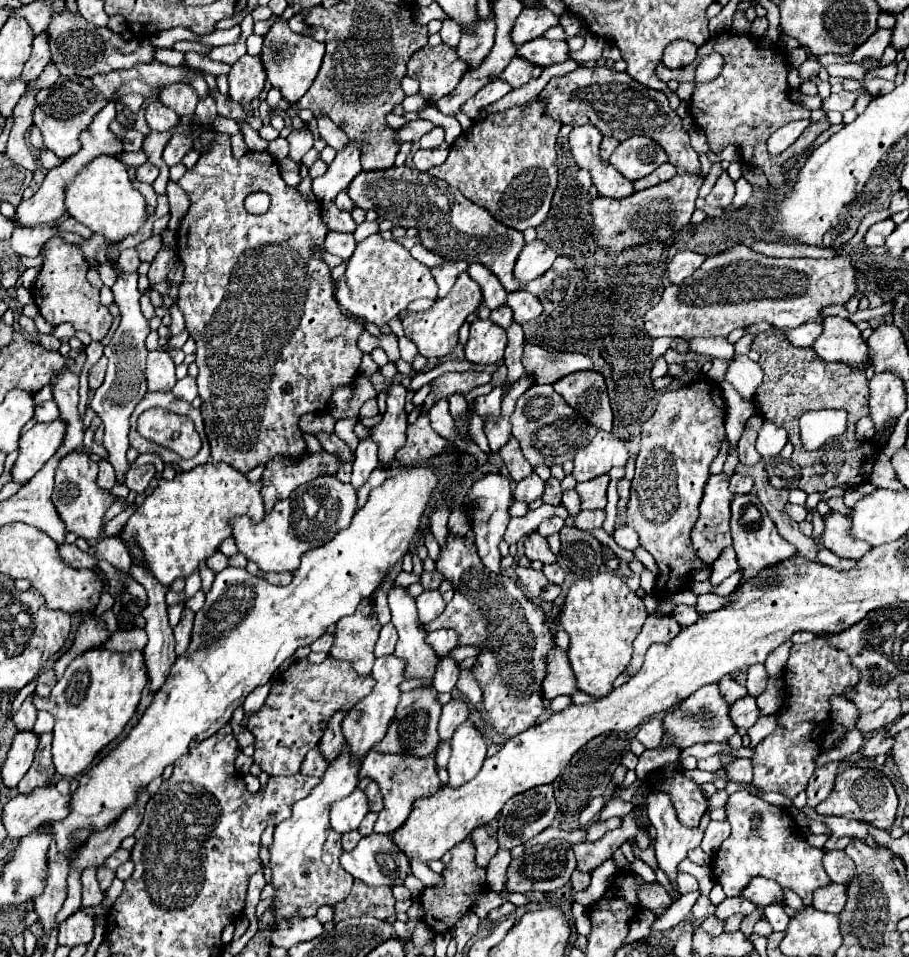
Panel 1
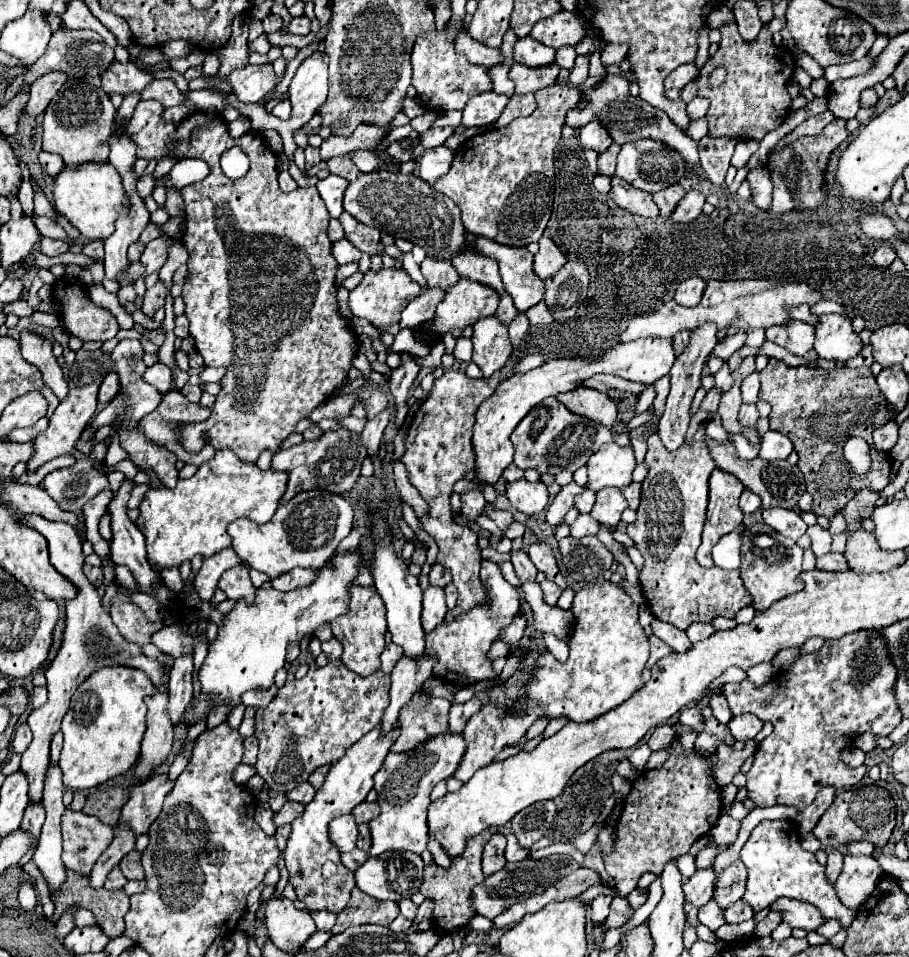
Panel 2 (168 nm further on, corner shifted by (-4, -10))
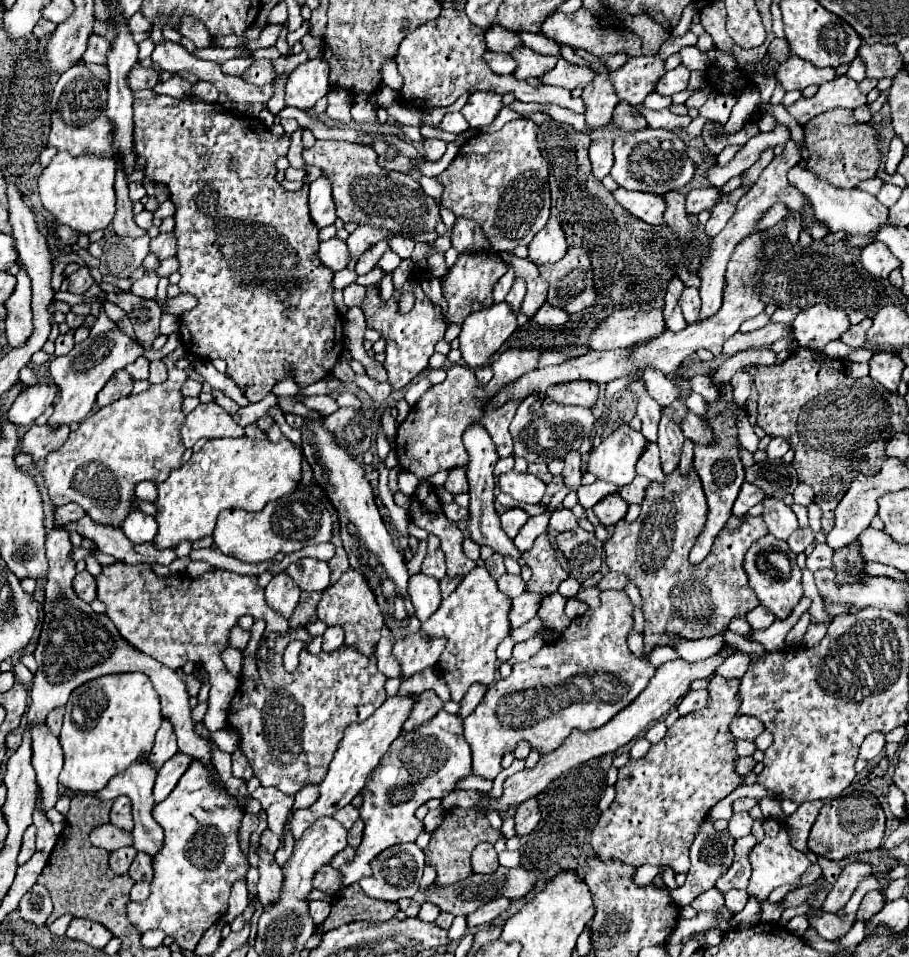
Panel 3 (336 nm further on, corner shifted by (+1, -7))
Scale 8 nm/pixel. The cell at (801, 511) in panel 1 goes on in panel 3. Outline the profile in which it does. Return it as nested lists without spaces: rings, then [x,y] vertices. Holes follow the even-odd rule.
[[[777,498],[763,500],[763,520],[769,532],[781,540],[787,540],[797,530],[795,512],[787,504],[783,504],[783,500]]]

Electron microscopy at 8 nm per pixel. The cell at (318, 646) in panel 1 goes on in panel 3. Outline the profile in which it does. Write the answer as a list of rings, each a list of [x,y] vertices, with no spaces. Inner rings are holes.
[[[331,626],[325,630],[323,634],[323,650],[337,650],[339,646],[343,646],[343,630],[339,630],[339,626]]]

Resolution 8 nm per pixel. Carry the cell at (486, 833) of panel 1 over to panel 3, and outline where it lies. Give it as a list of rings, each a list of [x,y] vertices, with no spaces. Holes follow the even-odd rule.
[[[489,842],[479,844],[471,854],[471,866],[473,866],[473,872],[481,872],[481,874],[495,872],[499,868],[499,862],[497,862],[497,852],[493,844]]]

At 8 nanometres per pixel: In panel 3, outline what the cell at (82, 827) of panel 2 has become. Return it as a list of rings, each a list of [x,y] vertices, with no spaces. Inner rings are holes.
[[[113,824],[97,826],[89,834],[89,840],[91,840],[93,846],[107,848],[107,850],[117,850],[117,848],[123,848],[123,846],[131,846],[131,842],[133,842],[133,838],[131,838],[129,832],[113,826]]]

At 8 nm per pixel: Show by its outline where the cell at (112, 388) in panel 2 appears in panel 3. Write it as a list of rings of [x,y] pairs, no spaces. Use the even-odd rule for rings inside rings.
[[[117,370],[113,376],[111,376],[111,382],[107,382],[107,386],[99,392],[99,398],[97,398],[97,406],[103,408],[123,396],[129,396],[133,390],[133,380],[131,376],[125,372],[125,370]]]

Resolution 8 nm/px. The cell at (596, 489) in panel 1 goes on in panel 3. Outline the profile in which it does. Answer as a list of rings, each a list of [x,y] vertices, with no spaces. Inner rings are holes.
[[[607,494],[603,502],[597,502],[593,506],[593,512],[603,522],[603,526],[613,526],[615,522],[623,520],[627,512],[627,502],[619,494]]]

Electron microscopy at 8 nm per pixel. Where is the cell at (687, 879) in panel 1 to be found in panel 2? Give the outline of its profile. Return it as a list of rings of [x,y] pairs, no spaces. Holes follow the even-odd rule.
[[[698,869],[684,885],[684,895],[686,901],[694,907],[702,907],[712,899],[714,893],[714,881],[716,881],[716,873],[714,869]]]

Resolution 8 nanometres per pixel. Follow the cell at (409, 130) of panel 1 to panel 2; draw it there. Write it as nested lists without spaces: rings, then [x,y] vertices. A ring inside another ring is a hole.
[[[432,127],[426,133],[422,133],[422,147],[432,149],[432,147],[442,145],[454,131],[456,127]]]

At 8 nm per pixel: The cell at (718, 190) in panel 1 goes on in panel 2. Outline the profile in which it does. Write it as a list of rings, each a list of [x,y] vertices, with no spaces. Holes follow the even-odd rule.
[[[706,135],[700,139],[700,143],[698,143],[700,167],[704,169],[706,177],[714,185],[720,185],[720,187],[724,185],[724,177],[726,177],[726,171],[730,167],[730,159],[732,159],[736,143],[738,143],[736,137]]]

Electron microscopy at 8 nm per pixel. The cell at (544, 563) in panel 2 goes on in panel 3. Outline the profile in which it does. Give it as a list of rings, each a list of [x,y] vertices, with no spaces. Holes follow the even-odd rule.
[[[541,534],[535,540],[533,548],[523,552],[523,560],[533,570],[533,576],[527,582],[527,590],[553,594],[553,592],[557,592],[559,584],[565,578],[569,578],[569,574],[559,566],[555,550],[553,550],[547,534]]]

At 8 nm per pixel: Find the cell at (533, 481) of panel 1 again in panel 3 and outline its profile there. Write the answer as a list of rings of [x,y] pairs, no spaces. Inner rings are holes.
[[[515,470],[499,476],[499,488],[519,504],[539,504],[545,494],[545,484],[537,476],[529,472],[519,474]]]

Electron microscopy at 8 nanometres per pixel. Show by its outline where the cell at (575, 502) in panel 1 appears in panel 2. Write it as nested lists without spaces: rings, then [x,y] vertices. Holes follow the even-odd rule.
[[[584,489],[576,499],[574,499],[574,505],[580,513],[590,513],[592,507],[594,507],[594,501],[596,501],[596,493],[592,489]]]

